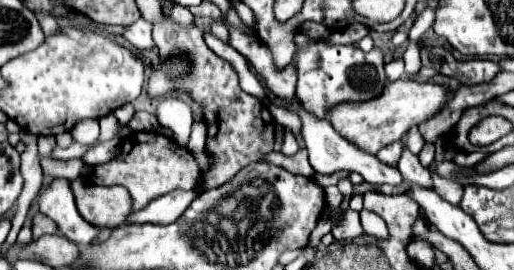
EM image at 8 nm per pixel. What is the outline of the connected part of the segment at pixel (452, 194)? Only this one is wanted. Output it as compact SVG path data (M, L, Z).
M432 171L432 183L434 191L440 191L442 199L448 199L448 203L460 203L460 195L464 189L460 183L448 183L448 179L442 179L434 171Z

